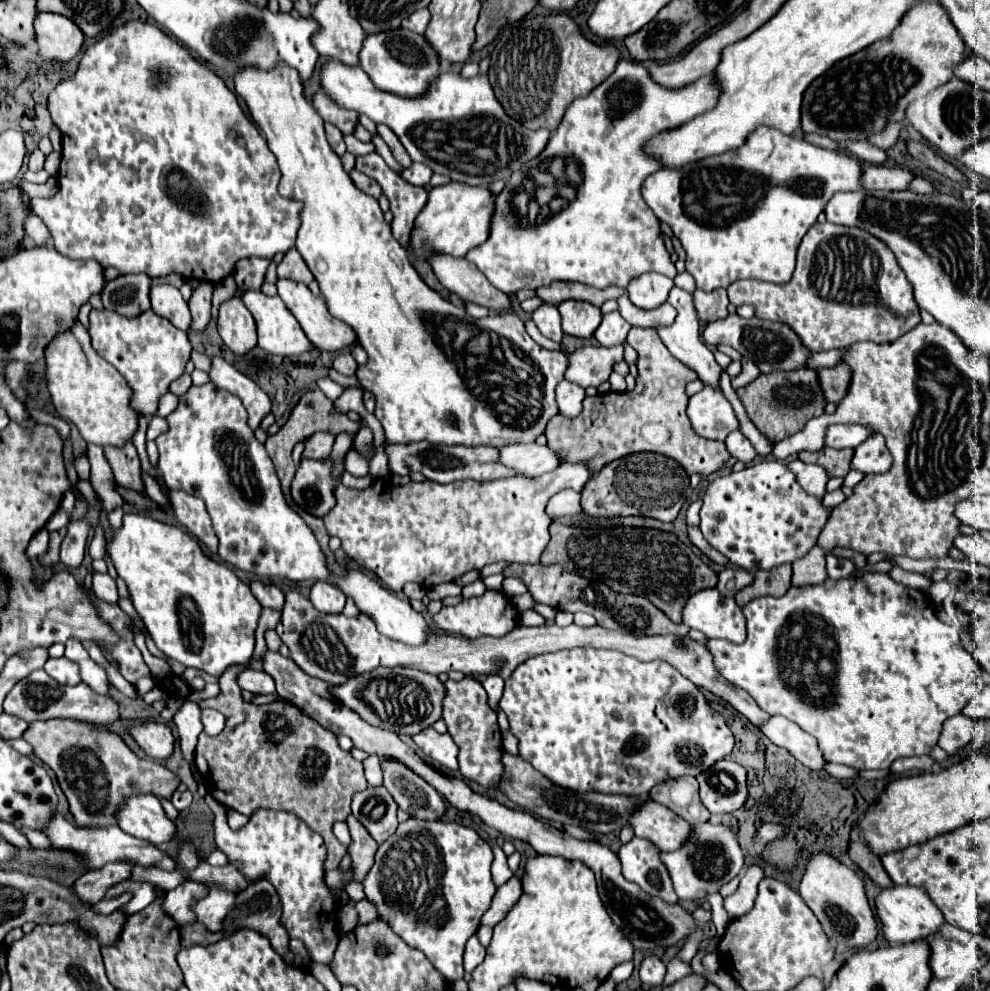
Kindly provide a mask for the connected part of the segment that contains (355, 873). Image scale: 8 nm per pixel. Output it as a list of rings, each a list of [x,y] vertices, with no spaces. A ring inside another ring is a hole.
[[[348,815],[346,823],[348,823],[350,835],[352,835],[352,843],[348,847],[348,855],[352,859],[352,865],[350,865],[352,879],[358,881],[358,883],[362,883],[364,877],[366,877],[366,873],[372,867],[378,843],[370,837],[370,833],[366,833],[364,825],[354,815]]]

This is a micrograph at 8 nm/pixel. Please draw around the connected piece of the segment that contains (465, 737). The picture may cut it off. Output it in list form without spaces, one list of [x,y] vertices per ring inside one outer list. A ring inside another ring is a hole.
[[[464,677],[462,681],[444,681],[446,697],[444,697],[444,713],[442,719],[448,727],[450,737],[458,745],[458,763],[460,773],[468,779],[484,787],[496,787],[500,781],[500,773],[504,773],[500,755],[502,755],[502,733],[496,723],[496,713],[488,705],[488,695],[480,681],[472,677]]]

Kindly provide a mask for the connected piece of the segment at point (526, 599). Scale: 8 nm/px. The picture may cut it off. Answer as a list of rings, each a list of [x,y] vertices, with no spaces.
[[[524,593],[524,595],[520,595],[520,597],[512,597],[512,601],[510,601],[514,607],[516,607],[516,611],[518,613],[522,613],[522,611],[526,611],[526,609],[532,609],[534,607],[534,601],[532,601],[532,597],[528,595],[528,593]]]

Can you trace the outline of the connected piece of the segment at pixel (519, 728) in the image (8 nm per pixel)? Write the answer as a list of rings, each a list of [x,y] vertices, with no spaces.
[[[578,647],[530,657],[506,679],[500,707],[520,741],[520,757],[556,785],[574,791],[588,791],[592,785],[592,791],[606,795],[646,797],[662,781],[704,773],[734,749],[734,735],[724,717],[708,705],[690,679],[664,661],[644,663],[620,651]]]

